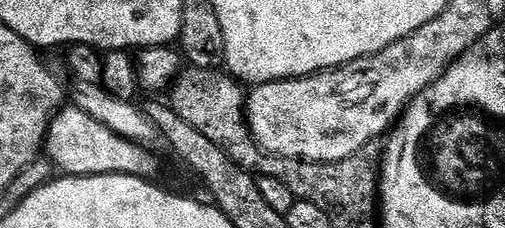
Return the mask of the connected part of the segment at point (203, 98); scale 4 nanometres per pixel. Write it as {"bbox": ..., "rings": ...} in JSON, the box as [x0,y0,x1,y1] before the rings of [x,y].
{"bbox":[174,70,249,159],"rings":[[[185,70],[174,84],[176,103],[174,109],[188,123],[194,124],[206,133],[212,141],[232,159],[244,159],[244,151],[236,151],[236,135],[244,135],[244,128],[249,126],[246,110],[246,91],[243,91],[234,80],[220,71],[188,71]]]}

